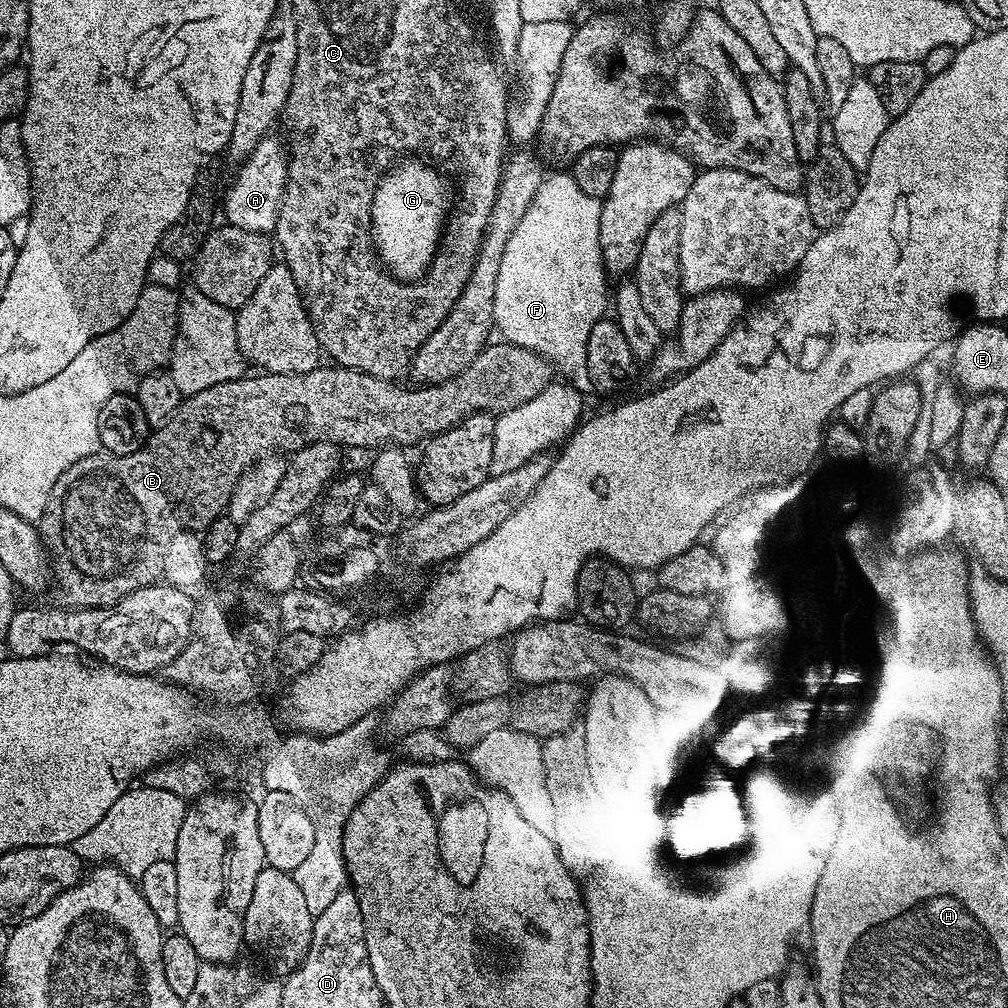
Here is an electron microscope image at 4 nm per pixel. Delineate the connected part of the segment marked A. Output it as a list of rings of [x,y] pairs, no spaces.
[[[269,134],[258,142],[251,154],[244,159],[243,164],[235,169],[236,177],[228,188],[228,193],[222,196],[222,216],[225,221],[242,230],[251,232],[262,232],[265,234],[275,233],[276,223],[280,217],[280,206],[284,203],[284,193],[288,187],[288,156],[286,148],[275,140],[275,135]]]

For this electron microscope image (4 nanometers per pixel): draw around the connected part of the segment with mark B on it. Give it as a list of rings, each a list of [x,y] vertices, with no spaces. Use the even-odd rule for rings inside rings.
[[[492,342],[483,348],[474,358],[474,362],[470,362],[470,366],[466,366],[466,370],[462,370],[462,374],[444,380],[441,384],[416,386],[420,388],[414,389],[413,392],[408,388],[399,388],[399,383],[380,380],[377,376],[368,376],[364,372],[355,372],[352,368],[341,368],[339,366],[331,366],[332,368],[318,366],[309,372],[269,371],[267,374],[256,374],[260,376],[245,374],[239,380],[224,381],[220,385],[210,386],[209,389],[202,390],[201,393],[181,399],[180,409],[161,428],[155,429],[145,440],[144,445],[138,450],[134,450],[134,454],[119,456],[101,450],[74,462],[58,478],[58,482],[54,482],[54,490],[50,490],[50,502],[46,502],[46,510],[40,515],[38,521],[38,531],[44,541],[44,547],[50,553],[50,568],[54,573],[54,584],[60,587],[60,592],[64,595],[63,603],[73,608],[109,608],[122,598],[134,594],[134,590],[157,583],[164,574],[166,549],[170,547],[171,540],[177,534],[183,532],[203,533],[215,519],[225,515],[230,498],[234,494],[234,486],[238,486],[238,478],[246,469],[251,468],[261,456],[271,453],[273,450],[280,450],[276,448],[284,447],[288,448],[287,450],[295,450],[304,447],[309,439],[307,430],[304,428],[288,429],[288,419],[291,418],[292,412],[297,412],[300,416],[312,416],[312,432],[316,435],[313,437],[327,438],[340,446],[349,444],[352,448],[379,450],[385,446],[407,446],[406,444],[416,443],[419,445],[421,442],[437,436],[439,432],[445,432],[456,424],[461,424],[467,416],[473,416],[476,412],[499,414],[506,410],[514,410],[514,406],[522,406],[522,402],[530,402],[530,398],[542,394],[542,390],[546,390],[546,386],[553,383],[553,364],[542,354],[507,342],[499,343]]]

